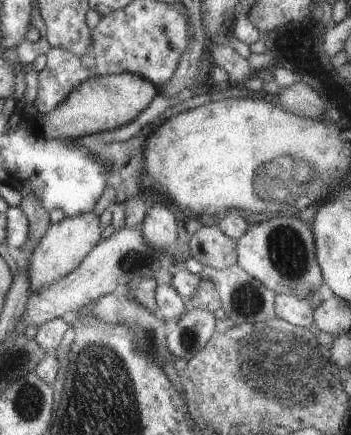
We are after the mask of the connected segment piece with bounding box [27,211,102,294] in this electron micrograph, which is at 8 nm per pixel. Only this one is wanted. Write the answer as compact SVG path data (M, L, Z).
M84 212L75 216L64 216L63 220L50 224L49 228L39 238L35 248L29 254L27 260L27 282L29 282L29 293L39 292L53 284L55 280L67 276L75 266L89 254L93 246L98 243L99 233L102 228L99 226L99 217L93 212Z

